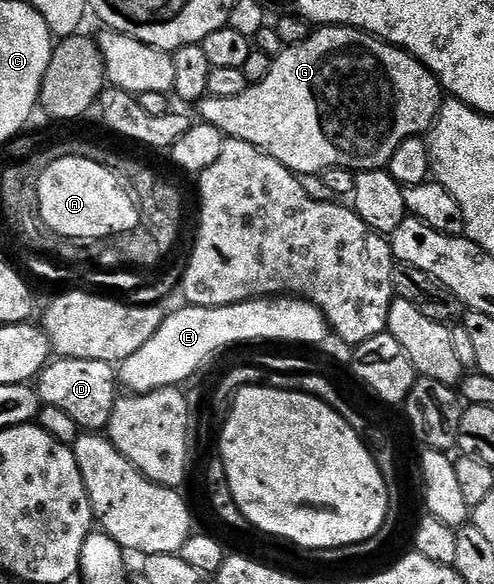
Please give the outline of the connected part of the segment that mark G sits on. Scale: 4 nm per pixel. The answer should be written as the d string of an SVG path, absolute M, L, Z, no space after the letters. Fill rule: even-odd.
M321 26L313 29L311 36L302 44L285 46L283 52L277 58L272 59L272 67L266 80L251 83L246 88L246 92L242 92L242 96L233 96L231 100L210 97L201 100L198 104L198 110L200 110L198 118L199 121L218 128L223 132L225 139L237 138L246 140L246 144L254 144L262 152L274 156L274 160L281 162L287 170L291 170L297 176L302 174L323 175L324 171L330 168L342 168L353 172L385 169L390 156L394 156L394 152L398 152L398 144L402 144L402 140L427 135L438 116L441 101L442 87L439 80L408 51L401 50L398 46L391 46L389 42L383 42L381 38L375 38L374 35L366 34L362 30L356 30L353 26Z

